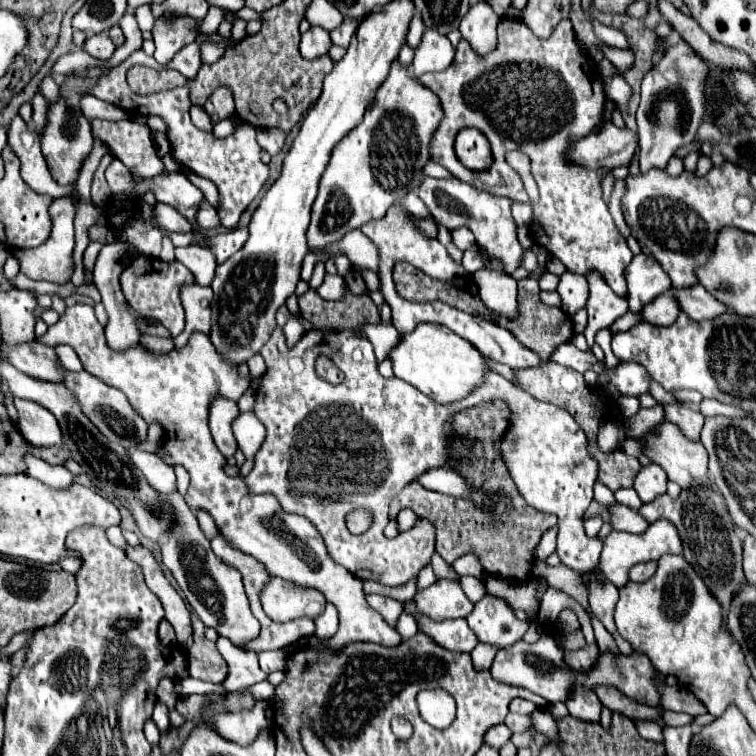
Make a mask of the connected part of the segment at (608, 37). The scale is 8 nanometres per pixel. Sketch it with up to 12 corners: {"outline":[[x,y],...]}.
{"outline":[[592,20],[598,38],[616,48],[630,48],[626,36]]}

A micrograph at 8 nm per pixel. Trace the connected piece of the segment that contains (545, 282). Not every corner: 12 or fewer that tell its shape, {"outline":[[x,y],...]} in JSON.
{"outline":[[546,272],[539,279],[542,291],[555,291],[558,276]]}

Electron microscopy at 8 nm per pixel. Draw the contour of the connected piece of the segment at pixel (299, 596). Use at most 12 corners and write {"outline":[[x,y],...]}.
{"outline":[[270,578],[260,592],[274,622],[315,619],[325,609],[318,590]]}

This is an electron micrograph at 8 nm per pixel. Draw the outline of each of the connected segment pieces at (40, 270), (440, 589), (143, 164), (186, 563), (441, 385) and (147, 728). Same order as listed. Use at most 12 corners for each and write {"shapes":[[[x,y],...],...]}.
{"shapes":[[[54,200],[50,238],[16,252],[28,278],[56,284],[74,272],[76,202]],[[436,580],[406,602],[408,614],[466,618],[474,604],[458,582]],[[94,120],[92,134],[134,174],[164,170],[146,126]],[[184,498],[162,560],[204,626],[256,638],[242,576],[214,556]],[[422,324],[390,358],[436,404],[482,386],[486,358],[446,326]],[[152,718],[144,724],[144,734],[150,744],[158,744],[160,730]]]}

